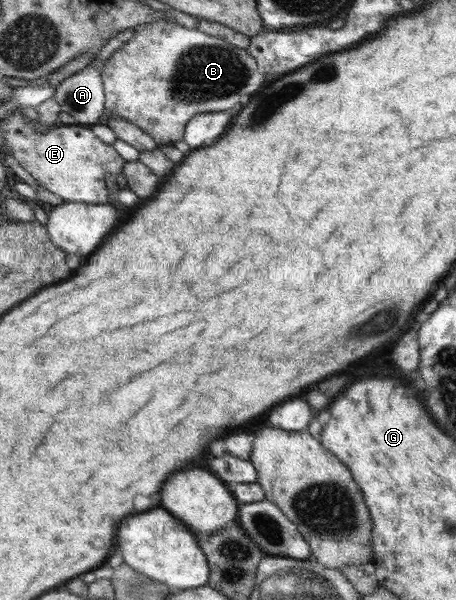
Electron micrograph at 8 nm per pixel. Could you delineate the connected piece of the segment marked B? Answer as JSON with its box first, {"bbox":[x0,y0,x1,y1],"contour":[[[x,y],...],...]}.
{"bbox":[101,20,266,148],"contour":[[[156,20],[135,29],[134,36],[118,51],[112,52],[101,71],[105,91],[104,120],[110,114],[124,118],[146,131],[163,148],[183,140],[188,121],[196,115],[239,109],[240,98],[254,94],[266,82],[266,76],[247,50],[237,48],[224,38],[168,20]]]}

